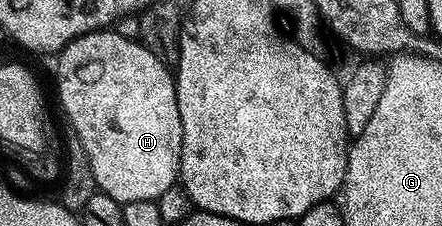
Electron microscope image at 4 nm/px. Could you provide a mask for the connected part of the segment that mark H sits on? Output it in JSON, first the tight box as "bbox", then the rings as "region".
{"bbox":[56,29,182,203],"region":[[[97,29],[94,33],[83,33],[75,37],[64,49],[61,49],[56,61],[56,93],[60,96],[60,105],[72,124],[75,140],[82,143],[86,155],[90,159],[90,167],[94,171],[96,188],[101,193],[110,195],[114,200],[121,203],[134,199],[156,200],[170,186],[177,184],[180,175],[180,152],[182,151],[182,119],[178,115],[178,99],[176,98],[176,82],[174,73],[165,62],[159,61],[147,47],[139,40],[123,37],[117,31]]]}

